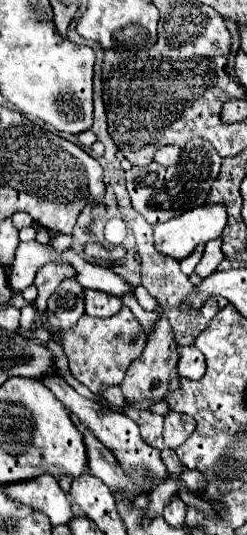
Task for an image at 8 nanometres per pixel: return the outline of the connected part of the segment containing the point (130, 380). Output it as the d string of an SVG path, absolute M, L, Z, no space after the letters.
M162 316L154 328L154 332L150 332L146 348L142 352L142 356L138 356L130 368L126 370L126 376L120 384L122 394L126 398L128 404L146 404L148 400L160 400L168 394L168 382L170 378L178 376L176 370L176 362L178 362L178 352L176 352L176 342L172 336L172 328L168 324L168 318Z

